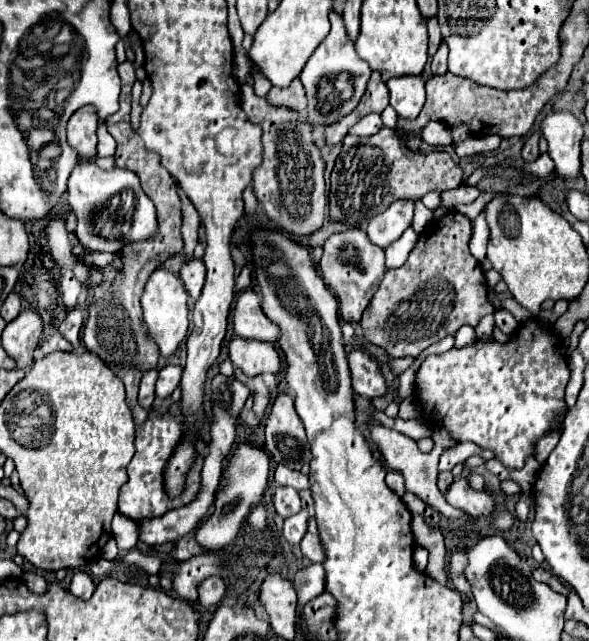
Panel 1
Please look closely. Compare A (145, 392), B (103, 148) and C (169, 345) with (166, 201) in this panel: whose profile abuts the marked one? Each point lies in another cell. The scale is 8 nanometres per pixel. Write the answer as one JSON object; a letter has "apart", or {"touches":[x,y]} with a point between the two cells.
{"A":{"touches":[140,381]},"B":{"touches":[112,137]},"C":{"touches":[142,313]}}

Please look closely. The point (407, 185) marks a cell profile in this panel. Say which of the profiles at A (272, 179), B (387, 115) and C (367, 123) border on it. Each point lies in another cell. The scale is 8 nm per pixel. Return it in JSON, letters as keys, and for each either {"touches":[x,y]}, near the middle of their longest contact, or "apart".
{"A":{"touches":[327,198]},"B":{"touches":[391,129]},"C":{"touches":[366,136]}}

